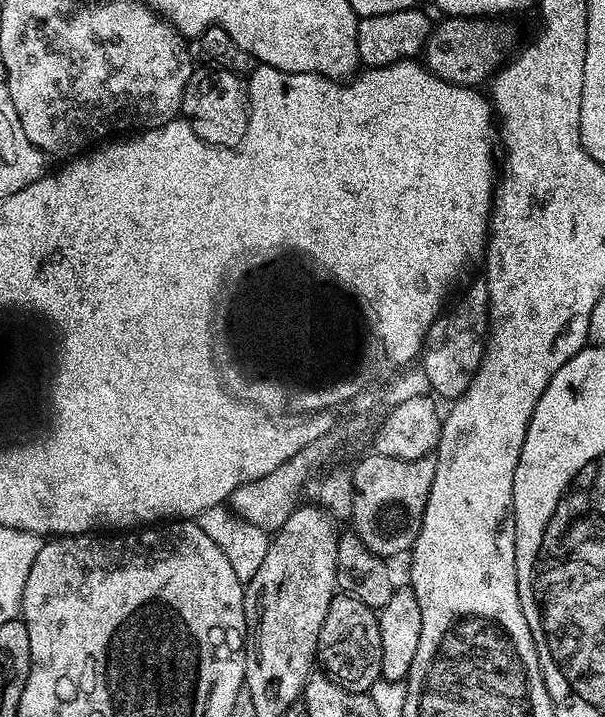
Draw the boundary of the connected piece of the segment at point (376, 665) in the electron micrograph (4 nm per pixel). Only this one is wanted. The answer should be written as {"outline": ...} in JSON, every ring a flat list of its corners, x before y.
{"outline":[[337,594,333,596,322,622,316,643,316,660,329,680,336,681,348,692,367,693,381,679,382,634,377,613,358,598]]}

